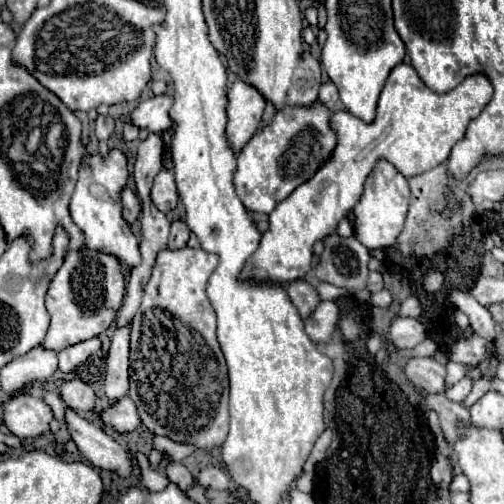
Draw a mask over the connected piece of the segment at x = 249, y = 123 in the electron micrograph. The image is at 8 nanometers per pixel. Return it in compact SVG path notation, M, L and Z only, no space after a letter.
M236 81L228 93L228 107L226 107L226 139L232 147L232 151L238 155L242 147L250 141L250 137L256 133L266 101L264 97L244 81Z

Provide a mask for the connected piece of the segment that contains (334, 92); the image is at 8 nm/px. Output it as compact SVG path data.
M334 83L322 84L318 98L330 111L334 111L338 107L338 89L336 89L336 85Z

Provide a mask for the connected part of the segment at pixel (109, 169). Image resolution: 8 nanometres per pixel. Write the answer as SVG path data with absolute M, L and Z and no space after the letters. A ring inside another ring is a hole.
M110 149L106 157L100 155L100 151L86 153L84 163L80 167L76 189L72 193L70 217L82 229L86 247L102 249L104 253L114 253L124 267L132 269L140 261L138 239L134 237L134 233L130 231L128 223L122 217L122 201L120 201L120 195L128 185L128 179L130 175L126 155L120 149Z

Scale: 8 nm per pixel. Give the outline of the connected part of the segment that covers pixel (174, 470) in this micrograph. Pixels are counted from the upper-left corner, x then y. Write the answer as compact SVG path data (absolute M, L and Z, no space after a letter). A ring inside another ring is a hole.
M168 463L166 475L168 475L168 479L170 479L172 483L176 483L182 491L186 491L186 489L194 483L194 477L190 475L190 471L188 471L184 465L180 465L180 463Z

